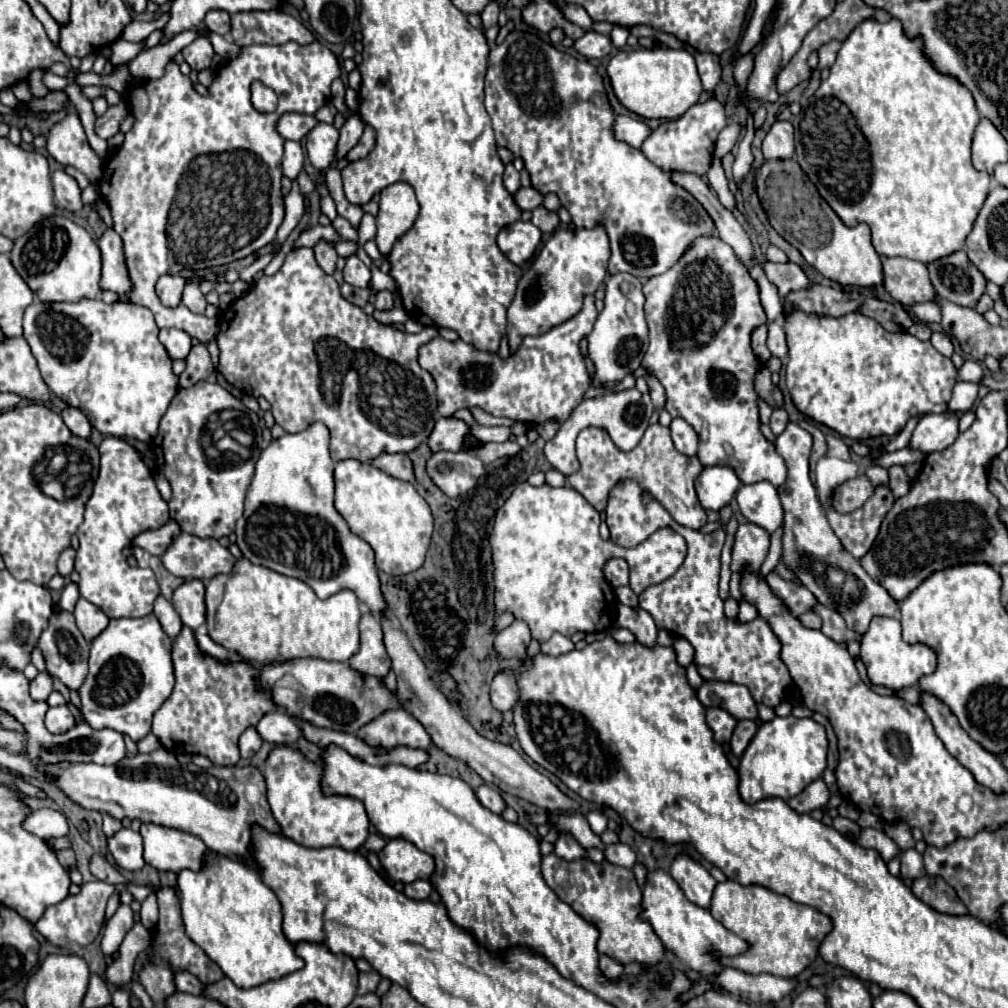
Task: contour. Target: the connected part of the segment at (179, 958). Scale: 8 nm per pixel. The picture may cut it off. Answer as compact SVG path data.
M163 887L157 891L157 903L159 903L159 923L157 923L157 937L155 937L155 953L163 959L169 961L169 965L173 967L173 971L189 971L193 973L201 983L213 983L219 981L223 977L223 971L219 969L219 965L215 961L211 961L207 957L207 953L197 947L187 935L185 935L185 927L183 927L183 919L181 919L181 907L179 907L179 899L175 889L171 887Z

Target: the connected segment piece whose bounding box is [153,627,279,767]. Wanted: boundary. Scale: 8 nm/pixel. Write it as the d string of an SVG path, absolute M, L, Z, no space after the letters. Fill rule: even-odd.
M183 627L177 639L173 641L173 667L175 667L175 687L171 697L163 703L163 707L155 713L153 717L153 735L161 741L161 745L179 755L179 753L199 753L205 755L213 761L213 765L227 765L233 767L239 761L239 749L237 749L237 739L247 727L255 727L257 721L269 713L279 709L271 693L265 689L257 689L257 679L259 679L259 669L253 665L247 665L245 661L235 661L235 663L223 663L217 661L215 657L205 655L195 641L193 629Z

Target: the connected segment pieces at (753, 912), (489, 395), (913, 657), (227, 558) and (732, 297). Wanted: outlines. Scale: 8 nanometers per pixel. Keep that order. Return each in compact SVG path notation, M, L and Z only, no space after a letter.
M731 879L717 883L711 897L709 913L717 921L721 921L729 931L749 943L749 949L745 953L735 955L729 961L719 961L719 965L739 969L749 975L769 973L787 979L797 977L815 961L819 943L833 929L829 917L809 905L795 903L787 895L779 895L767 887L739 885Z
M587 295L583 309L575 317L567 319L565 323L553 327L543 335L525 337L519 351L509 359L501 359L497 353L481 353L479 349L473 349L473 345L465 345L461 339L451 343L445 341L443 337L433 337L429 343L419 347L419 365L425 371L429 371L437 383L439 415L451 417L459 409L481 407L483 411L495 417L509 417L525 425L539 425L549 419L555 419L557 423L565 423L567 417L573 413L573 409L583 401L587 393L587 365L585 359L581 357L579 341L591 333L595 319L597 319L595 297Z
M873 617L869 629L861 637L861 661L867 667L867 677L873 685L883 685L891 689L901 689L915 685L919 677L933 673L937 667L937 657L927 645L907 645L901 639L901 623L895 617Z
M187 533L175 537L161 561L181 579L211 579L213 575L229 573L235 565L235 557L217 539L199 539Z
M703 235L703 237L697 237L691 247L683 253L683 257L669 269L665 271L663 275L657 275L657 277L651 277L645 285L643 285L643 295L645 295L645 319L647 319L647 325L649 325L649 349L643 357L643 367L649 369L659 381L661 385L665 387L665 393L667 393L667 403L665 403L665 409L671 413L671 417L681 417L685 419L687 423L691 423L699 435L699 461L701 465L709 467L709 465L725 465L725 467L731 467L737 477L741 479L741 483L757 483L757 481L769 481L773 487L779 487L785 477L787 477L787 467L785 467L785 461L783 457L775 451L775 445L769 443L763 433L761 433L761 421L759 421L759 405L757 405L757 393L753 389L753 381L755 381L755 373L759 371L761 367L761 361L755 357L753 349L751 349L751 331L757 327L757 325L763 325L767 323L767 317L761 309L761 301L757 301L757 285L753 285L753 279L749 277L749 273L745 273L745 267L737 261L733 249L721 241L717 235Z

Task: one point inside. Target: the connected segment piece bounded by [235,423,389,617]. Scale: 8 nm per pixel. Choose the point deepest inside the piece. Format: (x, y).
(290, 525)

